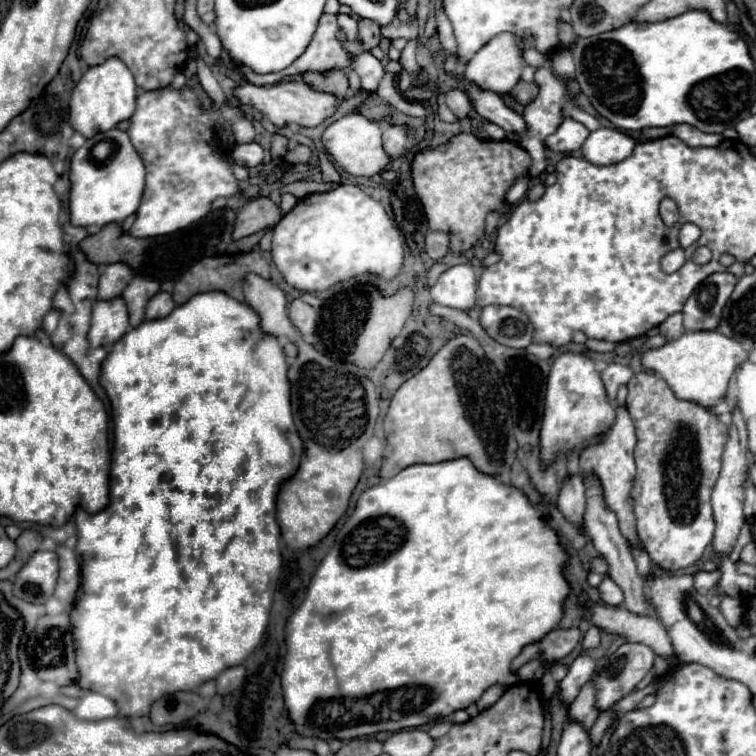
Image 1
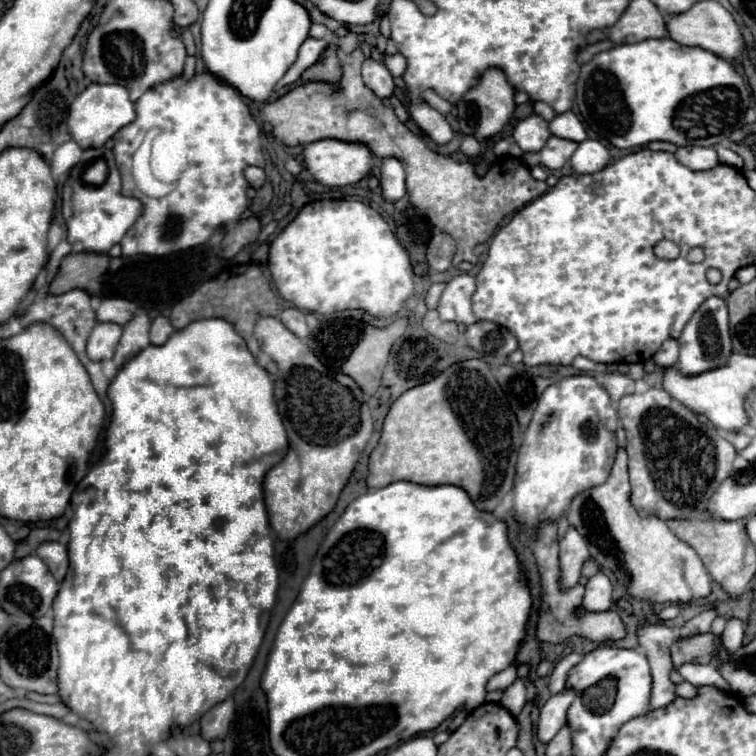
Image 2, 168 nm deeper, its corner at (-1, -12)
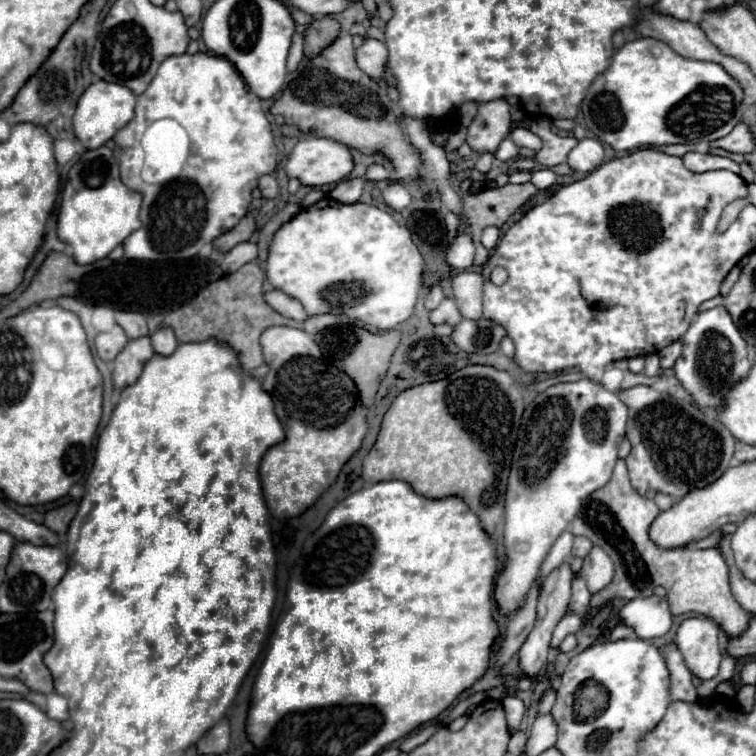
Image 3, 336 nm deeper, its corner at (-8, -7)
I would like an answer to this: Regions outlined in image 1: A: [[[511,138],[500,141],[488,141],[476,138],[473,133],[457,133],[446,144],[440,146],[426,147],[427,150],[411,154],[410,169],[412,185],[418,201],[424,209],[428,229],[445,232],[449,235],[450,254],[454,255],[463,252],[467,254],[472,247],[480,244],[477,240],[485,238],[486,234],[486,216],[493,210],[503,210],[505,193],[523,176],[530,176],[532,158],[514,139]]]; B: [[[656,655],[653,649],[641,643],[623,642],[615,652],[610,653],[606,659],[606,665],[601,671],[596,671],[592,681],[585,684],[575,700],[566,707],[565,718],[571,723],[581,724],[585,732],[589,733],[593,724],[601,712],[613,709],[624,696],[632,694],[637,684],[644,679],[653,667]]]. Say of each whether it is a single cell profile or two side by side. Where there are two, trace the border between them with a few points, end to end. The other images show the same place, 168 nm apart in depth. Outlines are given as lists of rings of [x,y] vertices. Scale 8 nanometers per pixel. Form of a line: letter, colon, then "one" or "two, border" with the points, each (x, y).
A: one
B: two, border (592, 681), (594, 705), (600, 712)

